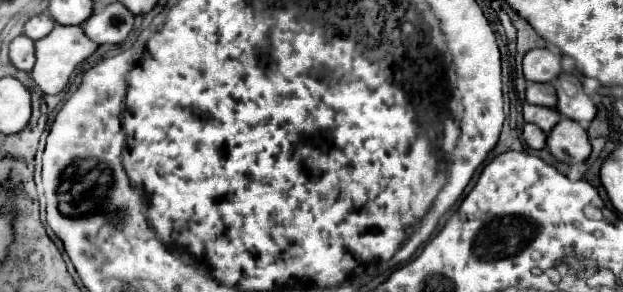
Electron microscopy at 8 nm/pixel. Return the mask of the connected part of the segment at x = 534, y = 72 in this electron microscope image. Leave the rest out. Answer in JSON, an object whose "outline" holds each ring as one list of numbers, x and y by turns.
{"outline":[[547,48,529,50,523,58,523,74,529,82,553,82,561,74,561,58]]}

